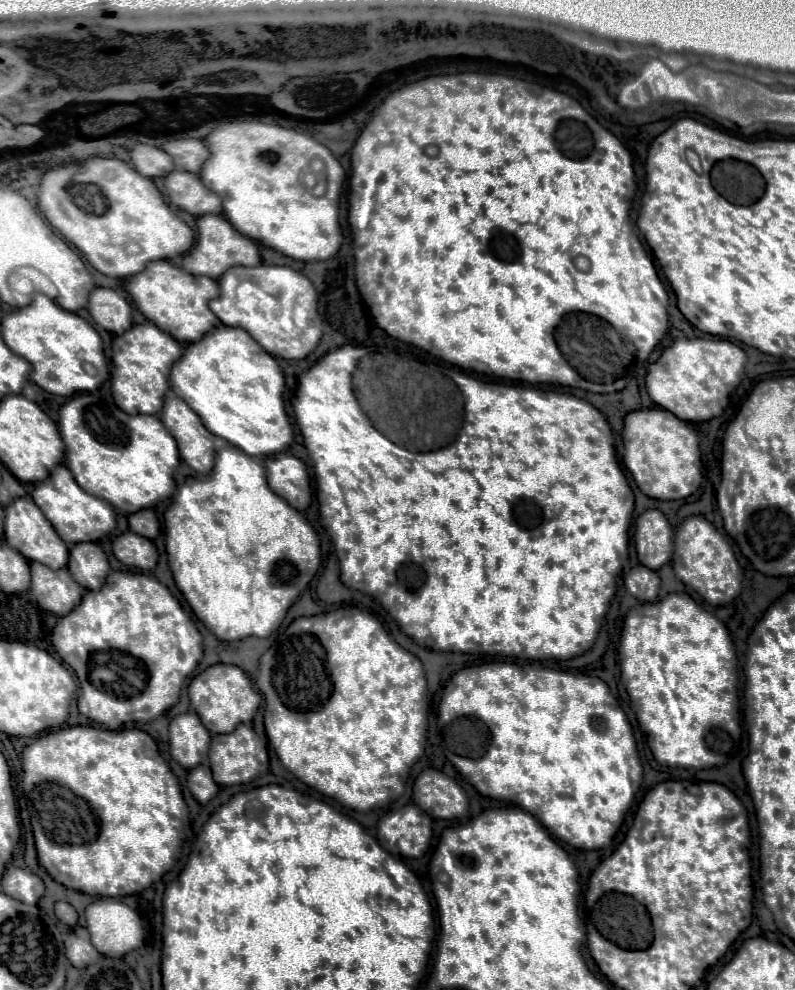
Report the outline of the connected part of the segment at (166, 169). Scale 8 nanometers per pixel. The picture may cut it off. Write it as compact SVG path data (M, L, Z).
M137 144L131 150L131 162L135 170L145 178L159 178L173 172L173 160L161 148Z

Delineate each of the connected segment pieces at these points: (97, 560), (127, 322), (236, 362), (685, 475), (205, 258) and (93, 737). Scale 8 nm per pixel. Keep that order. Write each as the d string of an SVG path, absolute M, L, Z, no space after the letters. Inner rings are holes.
M83 542L75 544L69 550L69 564L67 564L71 576L75 582L79 582L83 588L89 588L97 592L107 574L109 574L109 562L99 544L93 542Z
M95 288L89 296L89 314L97 326L121 336L131 328L131 306L111 288Z
M219 326L213 332L205 334L201 342L189 344L179 362L173 364L169 384L173 392L197 412L211 434L227 440L231 446L243 450L249 456L269 456L285 452L293 442L293 428L283 404L285 376L275 358L269 356L243 328Z
M647 408L647 410L629 412L625 416L625 426L623 426L623 444L625 444L623 462L627 470L633 474L633 480L637 482L639 490L649 498L681 500L691 496L701 486L703 476L701 476L701 454L699 454L697 432L689 422L681 422L677 416L669 414L669 410Z
M207 214L197 220L197 244L189 254L183 256L183 268L193 276L219 278L229 266L257 266L261 262L257 244L251 238L245 238L229 226L229 220L219 214Z
M95 726L63 728L63 730L55 730L55 732L49 732L45 736L35 738L29 746L25 746L21 760L23 760L23 790L33 800L33 806L35 806L35 812L37 812L33 816L31 824L33 824L33 835L35 846L37 846L39 864L49 872L49 876L55 882L63 884L65 888L85 892L89 896L123 898L123 896L143 892L153 882L161 880L161 876L173 867L175 855L178 853L177 850L183 843L184 820L186 820L188 810L181 790L179 790L179 782L177 782L175 774L169 770L167 762L159 756L157 744L153 742L153 738L149 734L145 734L141 730L135 730L135 728L115 730L115 732L95 728Z

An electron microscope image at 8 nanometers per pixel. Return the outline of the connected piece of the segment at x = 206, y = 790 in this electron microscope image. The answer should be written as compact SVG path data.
M197 766L187 776L187 786L199 804L207 804L219 790L209 774L209 766Z

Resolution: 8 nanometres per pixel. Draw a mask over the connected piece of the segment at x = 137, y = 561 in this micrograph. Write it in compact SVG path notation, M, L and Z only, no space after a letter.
M125 532L113 540L113 554L121 564L139 570L153 570L159 558L153 542L133 532Z

